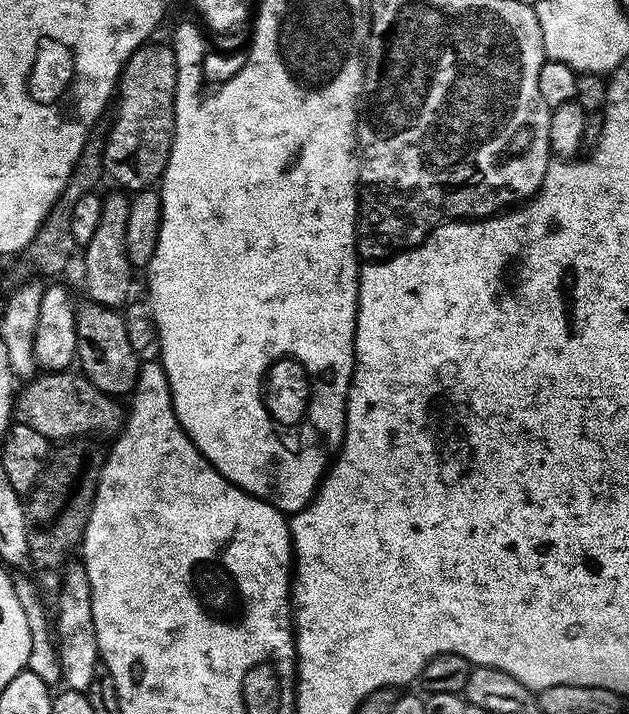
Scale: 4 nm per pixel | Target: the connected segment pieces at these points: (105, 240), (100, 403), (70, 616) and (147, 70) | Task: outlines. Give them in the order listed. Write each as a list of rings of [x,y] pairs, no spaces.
[[[115,190],[109,196],[103,197],[102,215],[98,222],[98,227],[94,229],[94,238],[90,238],[88,244],[83,245],[82,256],[84,252],[84,288],[87,299],[95,304],[101,304],[106,308],[119,309],[120,303],[132,292],[132,275],[134,269],[130,258],[126,254],[126,222],[130,218],[129,197],[123,191]]]
[[[72,370],[44,372],[31,377],[25,384],[28,385],[21,392],[19,389],[14,400],[15,423],[31,426],[49,442],[88,438],[93,435],[91,432],[112,438],[124,426],[125,405],[98,390],[98,386],[94,386],[83,374]]]
[[[83,563],[65,564],[60,577],[60,590],[55,593],[56,620],[54,616],[54,643],[60,660],[61,681],[75,692],[87,693],[94,678],[94,666],[101,663],[98,634],[94,630],[94,606],[90,594],[90,578]]]
[[[168,42],[143,44],[130,54],[120,72],[116,117],[112,120],[112,129],[106,132],[104,142],[104,170],[129,193],[151,189],[164,175],[176,133],[177,82],[176,55]]]

